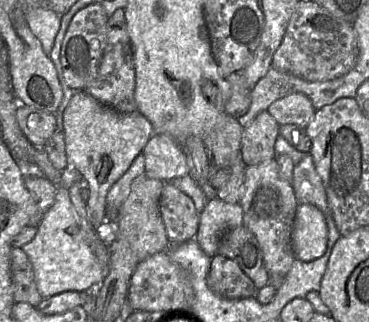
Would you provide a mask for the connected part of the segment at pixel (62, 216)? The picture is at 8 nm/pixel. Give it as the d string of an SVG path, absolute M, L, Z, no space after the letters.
M44 146L35 147L33 162L42 170L44 176L57 187L55 202L43 215L36 236L30 243L22 247L32 263L38 291L42 298L48 298L67 291L83 292L95 289L107 276L108 267L101 265L82 234L81 223L71 202L69 191L61 185L62 171L53 166Z

